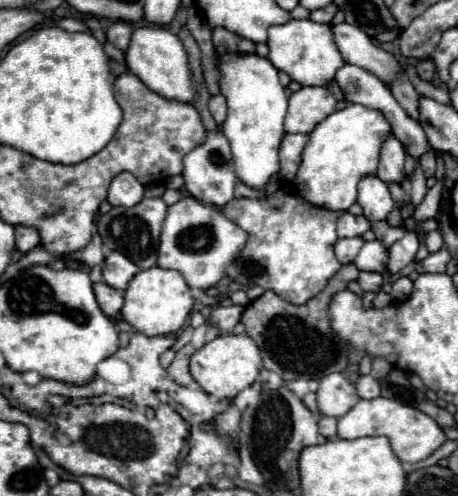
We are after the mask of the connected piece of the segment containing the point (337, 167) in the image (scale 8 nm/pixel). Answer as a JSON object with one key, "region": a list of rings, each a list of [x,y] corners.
{"region":[[[349,103],[345,109],[331,113],[309,133],[311,143],[303,151],[303,163],[295,177],[299,195],[315,207],[347,211],[357,201],[357,183],[367,175],[377,175],[381,145],[391,135],[391,123],[379,109]]]}

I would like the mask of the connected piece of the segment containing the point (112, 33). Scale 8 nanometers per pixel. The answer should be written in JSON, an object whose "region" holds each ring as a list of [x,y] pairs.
{"region":[[[115,21],[109,29],[107,29],[107,39],[109,43],[113,43],[117,49],[125,51],[129,41],[131,41],[131,35],[133,35],[133,25],[127,23],[127,21]]]}

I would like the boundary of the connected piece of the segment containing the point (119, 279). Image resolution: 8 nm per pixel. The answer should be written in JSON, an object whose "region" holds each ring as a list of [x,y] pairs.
{"region":[[[111,251],[105,259],[103,265],[103,277],[105,283],[111,285],[113,289],[127,289],[129,281],[137,275],[139,267],[135,267],[135,263],[131,263],[125,255],[119,255],[119,251]]]}

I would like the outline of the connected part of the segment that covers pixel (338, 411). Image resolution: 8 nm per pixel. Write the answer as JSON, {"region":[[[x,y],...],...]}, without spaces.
{"region":[[[331,373],[319,381],[317,401],[323,415],[343,417],[357,401],[357,387],[343,373]]]}

